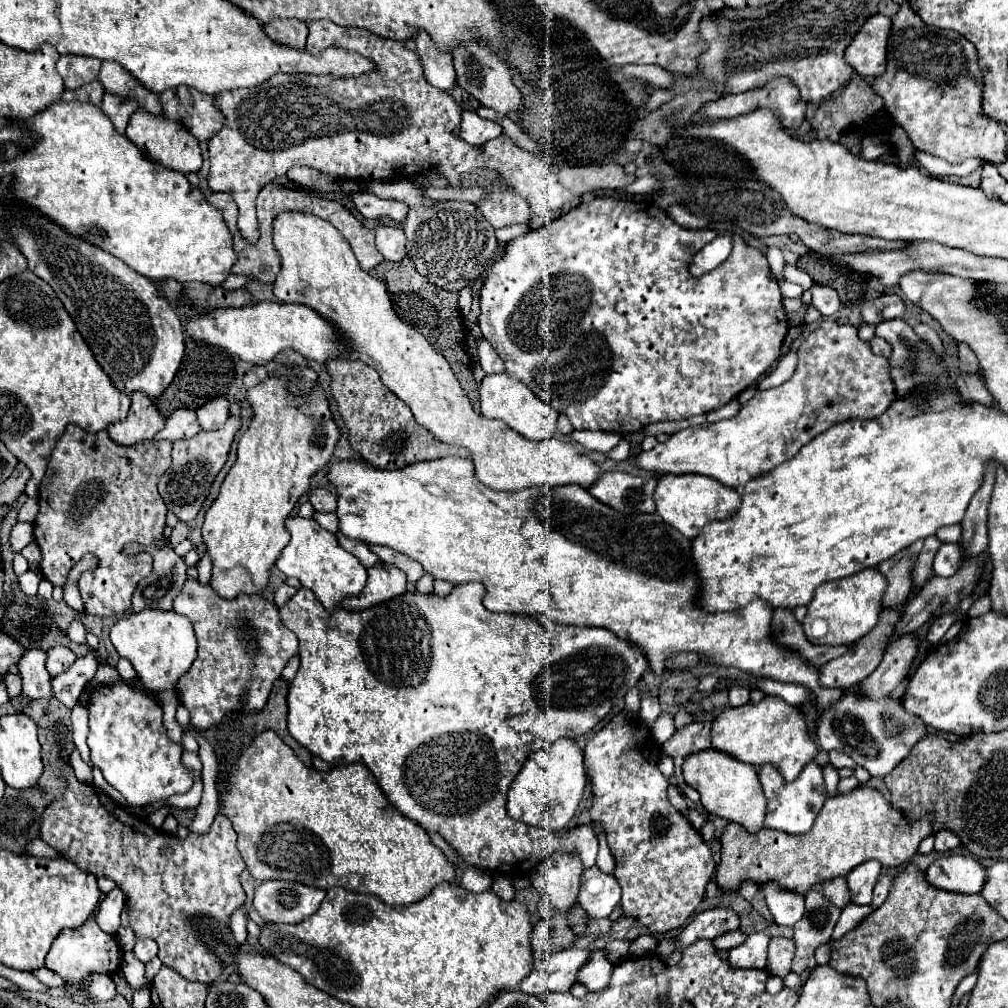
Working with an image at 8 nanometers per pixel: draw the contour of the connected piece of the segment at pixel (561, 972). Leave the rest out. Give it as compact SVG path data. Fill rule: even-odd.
M565 949L557 953L547 953L527 976L537 991L567 993L577 981L577 971L585 963L589 951L583 949Z

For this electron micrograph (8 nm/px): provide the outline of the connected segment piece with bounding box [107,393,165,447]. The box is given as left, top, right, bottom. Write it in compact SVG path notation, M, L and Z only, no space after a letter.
M131 393L131 409L125 421L109 425L109 437L123 445L133 447L135 443L151 441L157 431L163 429L165 417L159 413L155 403L143 393Z

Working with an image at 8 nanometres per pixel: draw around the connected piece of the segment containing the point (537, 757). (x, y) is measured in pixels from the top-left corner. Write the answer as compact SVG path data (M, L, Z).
M559 739L551 747L545 747L527 759L521 773L509 787L507 813L527 825L557 831L567 829L579 807L585 785L587 773L583 765L583 751L573 739Z

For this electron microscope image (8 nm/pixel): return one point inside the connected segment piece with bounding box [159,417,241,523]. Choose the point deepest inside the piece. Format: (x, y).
(196, 461)

